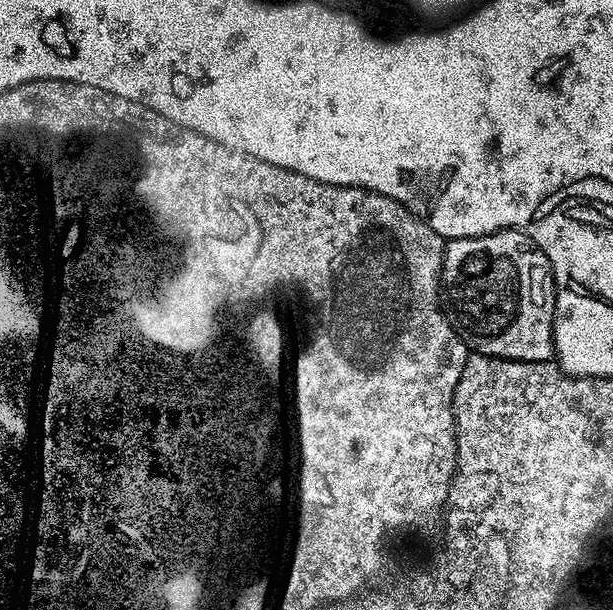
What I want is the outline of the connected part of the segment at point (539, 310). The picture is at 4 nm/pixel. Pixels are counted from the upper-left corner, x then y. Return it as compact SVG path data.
M504 227L484 237L449 240L444 254L442 285L459 332L477 354L504 357L507 361L553 360L556 352L556 277L550 259L523 229Z

